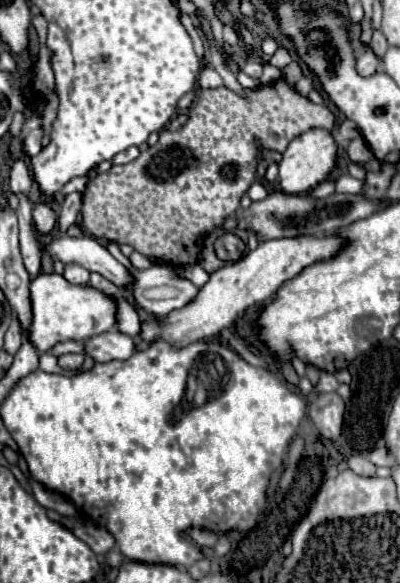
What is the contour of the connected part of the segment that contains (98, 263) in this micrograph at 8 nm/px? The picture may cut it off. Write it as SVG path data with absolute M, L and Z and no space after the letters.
M63 235L49 245L49 253L65 265L79 263L89 271L101 273L119 289L131 285L131 271L125 265L121 265L101 241L97 241L91 235L81 235L81 237Z

